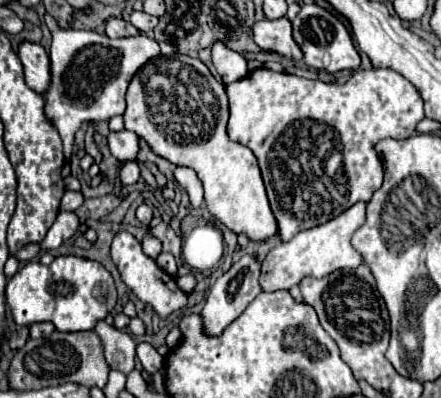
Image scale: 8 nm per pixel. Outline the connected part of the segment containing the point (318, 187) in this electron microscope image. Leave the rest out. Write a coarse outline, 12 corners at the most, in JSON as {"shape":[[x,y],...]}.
{"shape":[[393,69],[227,83],[277,239],[369,201],[423,99]]}

